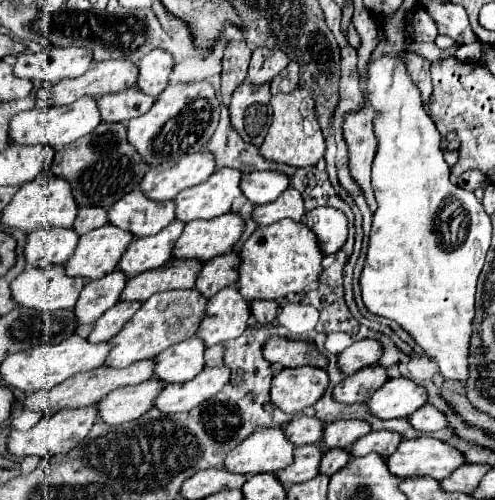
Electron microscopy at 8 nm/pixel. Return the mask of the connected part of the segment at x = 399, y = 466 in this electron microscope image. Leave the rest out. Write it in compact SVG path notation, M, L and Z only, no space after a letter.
M434 437L404 439L398 451L388 457L388 467L400 477L428 475L438 481L450 477L450 473L464 463L464 453Z

